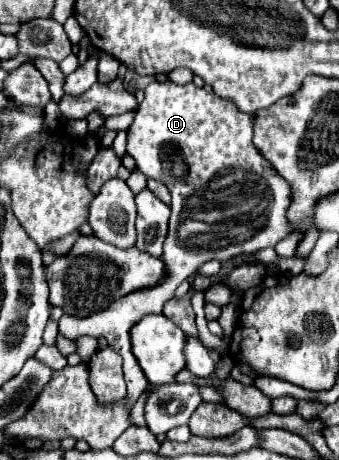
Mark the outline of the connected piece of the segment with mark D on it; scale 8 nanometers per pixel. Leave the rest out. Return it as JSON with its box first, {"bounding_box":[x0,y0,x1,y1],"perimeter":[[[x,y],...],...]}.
{"bounding_box":[59,80,295,408],"perimeter":[[[155,80],[145,88],[145,98],[129,128],[127,152],[147,178],[163,182],[173,196],[169,232],[161,254],[167,276],[157,286],[141,288],[119,298],[95,316],[77,318],[63,314],[59,318],[61,336],[71,340],[81,334],[105,336],[109,346],[123,356],[127,408],[133,408],[149,384],[135,356],[131,356],[127,336],[131,324],[147,312],[159,314],[165,302],[175,296],[177,286],[193,276],[203,262],[225,262],[237,254],[253,254],[269,246],[275,248],[277,242],[295,232],[287,218],[293,188],[277,174],[259,148],[255,148],[253,128],[255,114],[237,110],[229,100],[197,88],[193,82],[179,86],[171,80]]]}

